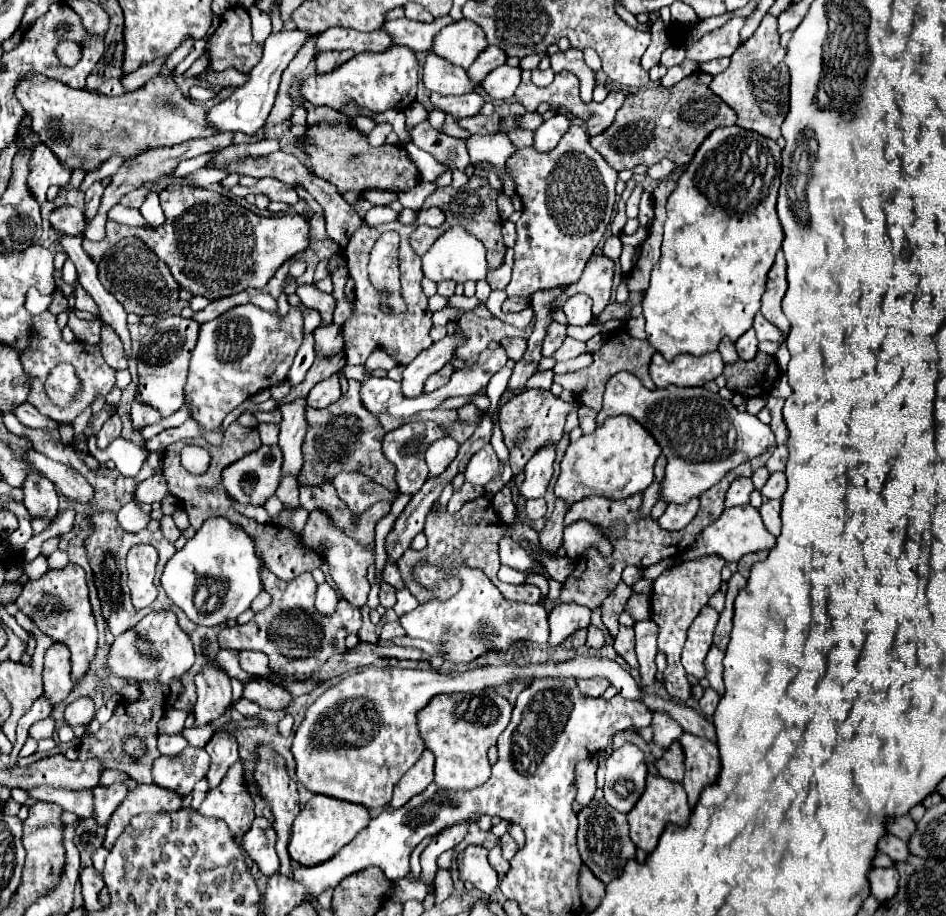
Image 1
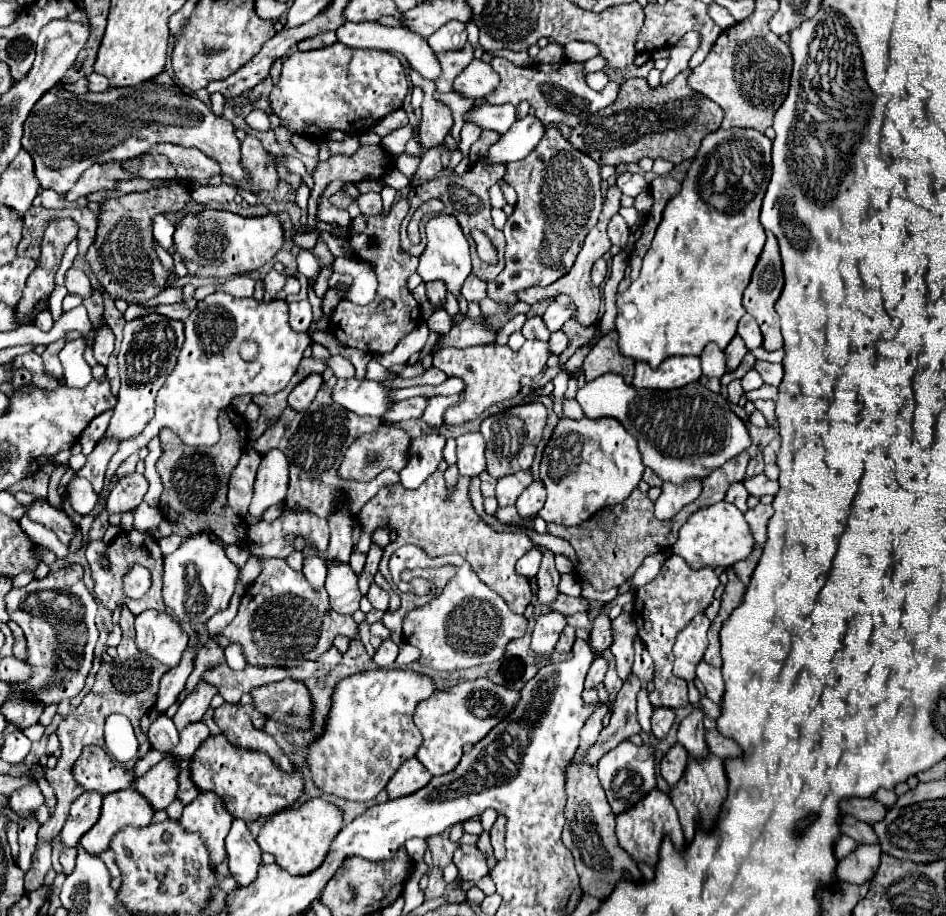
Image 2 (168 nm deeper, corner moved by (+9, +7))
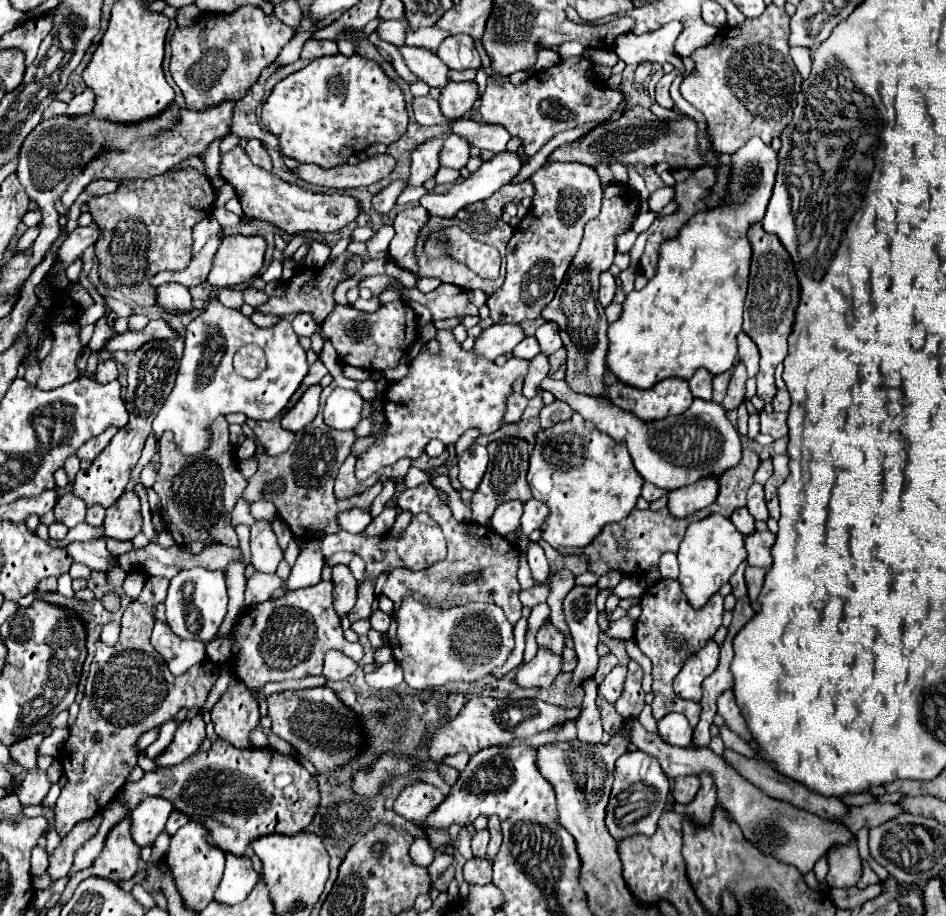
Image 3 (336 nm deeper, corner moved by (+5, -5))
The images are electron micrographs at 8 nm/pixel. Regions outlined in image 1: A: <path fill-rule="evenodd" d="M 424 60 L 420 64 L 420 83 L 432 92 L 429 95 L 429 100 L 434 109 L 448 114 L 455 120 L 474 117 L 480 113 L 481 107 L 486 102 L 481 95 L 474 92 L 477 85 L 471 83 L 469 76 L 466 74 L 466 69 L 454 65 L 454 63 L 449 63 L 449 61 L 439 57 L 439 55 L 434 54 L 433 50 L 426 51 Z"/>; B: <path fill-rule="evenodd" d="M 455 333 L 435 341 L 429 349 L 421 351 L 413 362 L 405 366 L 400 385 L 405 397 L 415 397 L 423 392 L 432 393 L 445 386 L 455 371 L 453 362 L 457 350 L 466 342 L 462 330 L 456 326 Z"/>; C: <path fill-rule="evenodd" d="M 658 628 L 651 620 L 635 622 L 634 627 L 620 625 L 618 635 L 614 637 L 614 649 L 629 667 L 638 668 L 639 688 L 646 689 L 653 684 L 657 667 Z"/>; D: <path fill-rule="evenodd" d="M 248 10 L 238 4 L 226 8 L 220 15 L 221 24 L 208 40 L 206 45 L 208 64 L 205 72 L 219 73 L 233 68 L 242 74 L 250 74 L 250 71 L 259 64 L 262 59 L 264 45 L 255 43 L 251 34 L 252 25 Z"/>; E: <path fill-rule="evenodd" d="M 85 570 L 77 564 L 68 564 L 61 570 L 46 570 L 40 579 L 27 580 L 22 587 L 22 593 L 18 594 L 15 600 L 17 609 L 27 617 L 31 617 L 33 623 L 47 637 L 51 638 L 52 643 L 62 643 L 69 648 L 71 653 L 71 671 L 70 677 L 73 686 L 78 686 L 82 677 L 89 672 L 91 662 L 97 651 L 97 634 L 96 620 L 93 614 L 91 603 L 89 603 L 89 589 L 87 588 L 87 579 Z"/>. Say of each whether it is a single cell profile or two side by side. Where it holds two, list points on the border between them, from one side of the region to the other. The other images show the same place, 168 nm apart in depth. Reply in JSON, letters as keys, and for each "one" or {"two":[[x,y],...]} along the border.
{"A":{"two":[[473,92],[449,95],[432,93]]},"B":{"two":[[455,353],[425,380],[422,384],[424,391]]},"C":{"two":[[633,627],[634,650],[638,667]]},"D":"one","E":"one"}

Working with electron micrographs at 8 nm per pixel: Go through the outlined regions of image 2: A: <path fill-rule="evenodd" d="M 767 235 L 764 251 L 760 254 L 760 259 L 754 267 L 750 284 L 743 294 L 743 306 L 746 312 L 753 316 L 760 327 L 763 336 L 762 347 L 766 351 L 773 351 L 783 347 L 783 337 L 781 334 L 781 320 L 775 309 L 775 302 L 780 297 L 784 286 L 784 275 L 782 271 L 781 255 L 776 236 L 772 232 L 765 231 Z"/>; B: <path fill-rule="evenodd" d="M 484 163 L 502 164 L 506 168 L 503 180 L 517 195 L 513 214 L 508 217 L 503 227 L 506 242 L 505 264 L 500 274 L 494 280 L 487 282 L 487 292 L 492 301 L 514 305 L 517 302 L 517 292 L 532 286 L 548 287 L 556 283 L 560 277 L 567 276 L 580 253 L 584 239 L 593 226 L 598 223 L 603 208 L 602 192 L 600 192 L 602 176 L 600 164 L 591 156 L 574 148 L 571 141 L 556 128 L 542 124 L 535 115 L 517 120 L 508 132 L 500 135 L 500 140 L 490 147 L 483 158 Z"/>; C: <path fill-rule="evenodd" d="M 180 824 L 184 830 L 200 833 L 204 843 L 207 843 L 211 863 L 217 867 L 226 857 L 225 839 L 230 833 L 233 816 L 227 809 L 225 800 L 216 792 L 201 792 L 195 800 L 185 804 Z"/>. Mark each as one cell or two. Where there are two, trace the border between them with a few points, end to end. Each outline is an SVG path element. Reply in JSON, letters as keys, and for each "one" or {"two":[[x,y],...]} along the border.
{"A":"one","B":{"two":[[547,127],[542,138],[522,159],[506,161],[504,163]]},"C":"one"}

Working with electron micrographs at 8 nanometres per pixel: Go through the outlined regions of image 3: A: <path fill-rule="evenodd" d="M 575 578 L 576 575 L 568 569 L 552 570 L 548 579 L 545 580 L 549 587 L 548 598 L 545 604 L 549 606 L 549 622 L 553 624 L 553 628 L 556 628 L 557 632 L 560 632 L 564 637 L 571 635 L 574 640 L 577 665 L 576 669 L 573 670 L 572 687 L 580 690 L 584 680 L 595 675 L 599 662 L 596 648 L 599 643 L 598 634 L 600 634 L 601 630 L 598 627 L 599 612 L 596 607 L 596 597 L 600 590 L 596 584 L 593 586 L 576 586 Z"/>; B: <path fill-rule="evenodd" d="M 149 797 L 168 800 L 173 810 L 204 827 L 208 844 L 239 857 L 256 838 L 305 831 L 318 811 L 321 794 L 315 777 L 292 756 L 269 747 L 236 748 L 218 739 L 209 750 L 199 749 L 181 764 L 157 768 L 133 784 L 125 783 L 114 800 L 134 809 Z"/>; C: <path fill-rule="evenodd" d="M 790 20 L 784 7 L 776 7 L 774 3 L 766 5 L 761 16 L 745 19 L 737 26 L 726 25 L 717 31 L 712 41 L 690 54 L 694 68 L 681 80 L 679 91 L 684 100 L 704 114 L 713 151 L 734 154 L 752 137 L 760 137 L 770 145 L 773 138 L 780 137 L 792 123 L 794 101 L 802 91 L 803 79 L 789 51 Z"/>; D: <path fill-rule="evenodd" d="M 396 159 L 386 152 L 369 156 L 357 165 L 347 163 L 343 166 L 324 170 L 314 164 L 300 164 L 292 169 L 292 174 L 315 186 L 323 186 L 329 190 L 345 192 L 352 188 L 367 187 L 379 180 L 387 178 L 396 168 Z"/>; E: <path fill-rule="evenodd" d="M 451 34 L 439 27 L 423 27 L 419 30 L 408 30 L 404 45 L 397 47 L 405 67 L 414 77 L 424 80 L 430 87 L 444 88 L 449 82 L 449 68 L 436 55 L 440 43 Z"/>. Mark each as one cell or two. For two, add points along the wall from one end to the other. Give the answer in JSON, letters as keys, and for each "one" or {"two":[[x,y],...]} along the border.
{"A":{"two":[[574,584],[562,601],[563,615],[571,634]]},"B":"one","C":"one","D":"one","E":{"two":[[405,43],[430,49],[435,53]]}}

